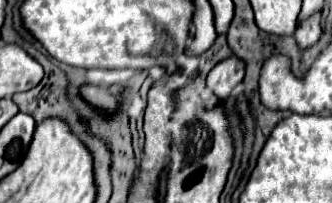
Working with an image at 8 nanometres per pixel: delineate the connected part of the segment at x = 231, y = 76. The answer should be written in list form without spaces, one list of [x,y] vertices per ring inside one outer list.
[[[229,56],[215,64],[215,68],[207,74],[207,86],[211,86],[211,90],[225,100],[231,94],[231,90],[243,80],[243,76],[245,62],[237,56]]]

